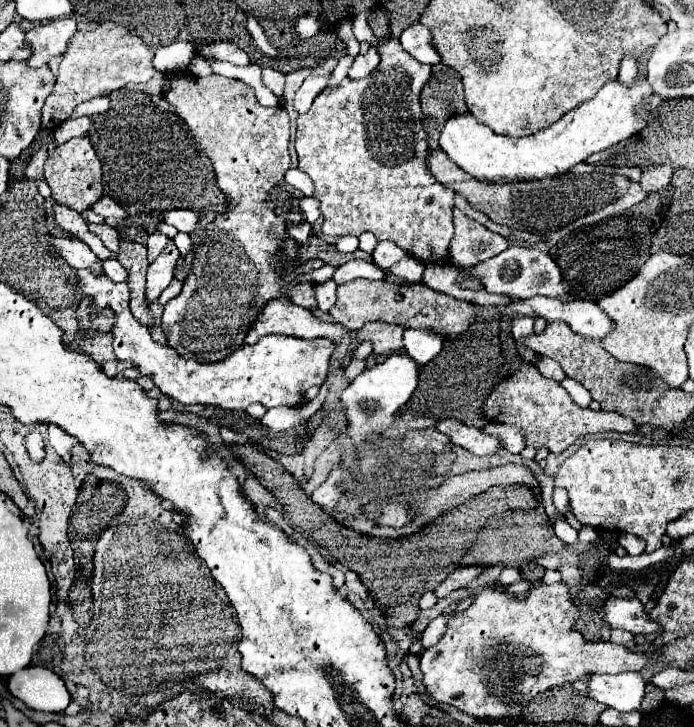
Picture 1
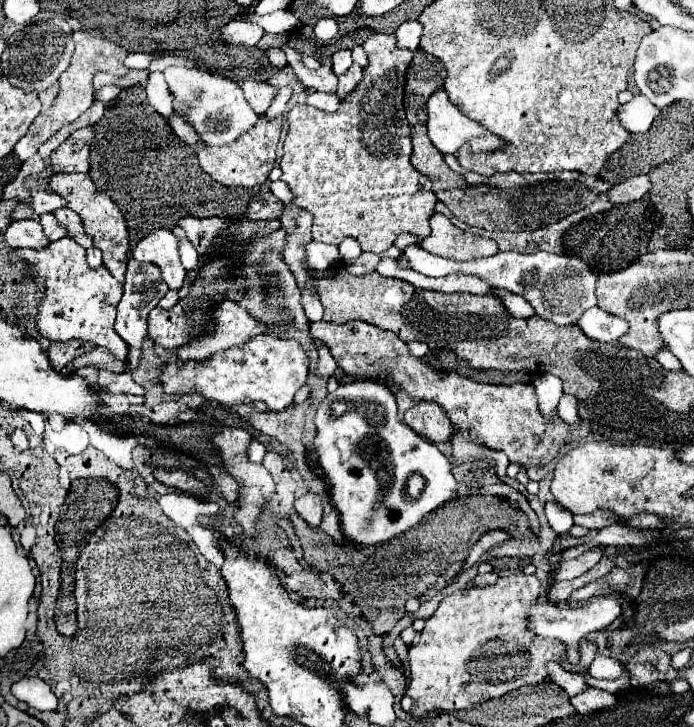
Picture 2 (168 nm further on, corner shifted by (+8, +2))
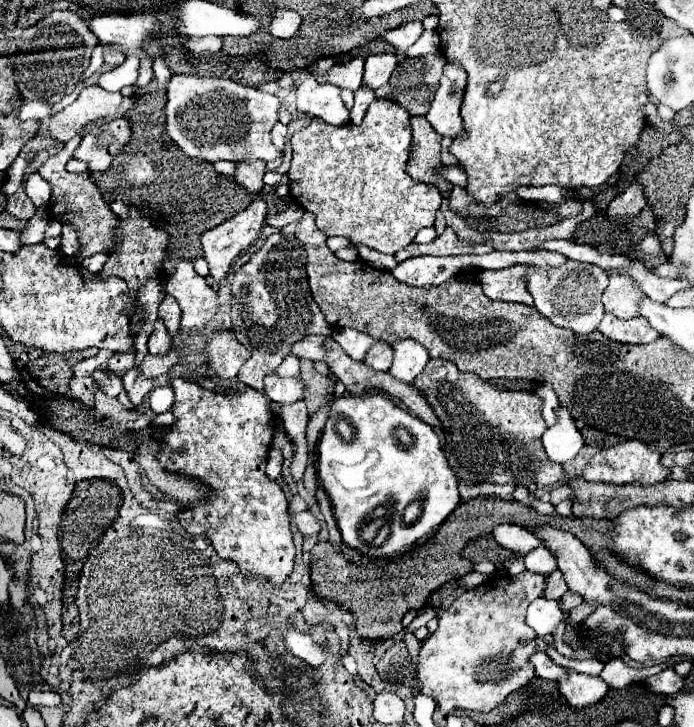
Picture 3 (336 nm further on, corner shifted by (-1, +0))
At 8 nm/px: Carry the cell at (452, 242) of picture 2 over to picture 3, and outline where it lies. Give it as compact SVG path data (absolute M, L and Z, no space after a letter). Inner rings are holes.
M446 227L444 233L440 237L436 237L432 243L428 243L428 245L410 243L402 251L398 251L394 257L398 261L404 261L408 257L418 257L418 255L482 255L482 253L490 253L490 251L492 251L490 245L458 239L454 229Z

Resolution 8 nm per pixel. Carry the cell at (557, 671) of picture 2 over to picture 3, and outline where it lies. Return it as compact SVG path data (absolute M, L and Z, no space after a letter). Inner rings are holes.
M534 653L532 655L532 665L536 669L536 675L548 681L560 681L560 679L568 679L568 667L562 667L558 663L554 663L546 653Z

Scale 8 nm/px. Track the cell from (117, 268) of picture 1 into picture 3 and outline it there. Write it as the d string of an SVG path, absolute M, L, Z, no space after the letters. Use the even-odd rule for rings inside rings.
M96 253L96 255L90 255L88 259L84 259L82 267L92 271L92 273L100 273L104 263L106 263L106 259L108 259L108 253Z

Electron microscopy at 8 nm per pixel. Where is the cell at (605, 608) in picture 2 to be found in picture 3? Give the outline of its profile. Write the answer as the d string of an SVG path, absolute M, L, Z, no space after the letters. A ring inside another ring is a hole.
M538 597L536 601L532 601L526 615L526 623L538 633L538 637L554 635L558 623L564 619L566 617L560 609L560 603L546 597Z

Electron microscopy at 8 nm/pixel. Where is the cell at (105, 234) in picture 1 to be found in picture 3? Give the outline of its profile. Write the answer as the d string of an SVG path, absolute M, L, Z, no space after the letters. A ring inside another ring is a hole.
M64 223L64 227L62 227L62 243L60 243L60 249L62 249L66 255L78 255L78 245L80 245L80 239L78 239L76 227L70 225L70 223Z

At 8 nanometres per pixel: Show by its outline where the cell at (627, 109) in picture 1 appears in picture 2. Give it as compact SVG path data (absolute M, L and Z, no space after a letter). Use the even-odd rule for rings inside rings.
M441 87L437 89L429 101L427 101L427 133L429 133L429 139L431 143L441 151L441 153L451 153L455 155L457 149L465 143L471 143L471 149L473 151L495 151L497 147L503 147L503 143L499 141L499 137L491 135L483 125L467 119L447 97L447 91Z

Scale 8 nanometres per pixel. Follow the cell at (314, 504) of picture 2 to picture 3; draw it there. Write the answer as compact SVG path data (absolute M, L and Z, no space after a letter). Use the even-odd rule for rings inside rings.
M310 509L298 513L298 515L294 517L294 521L296 521L296 527L300 529L300 533L302 533L304 537L316 535L316 533L320 531L320 519L318 519Z

